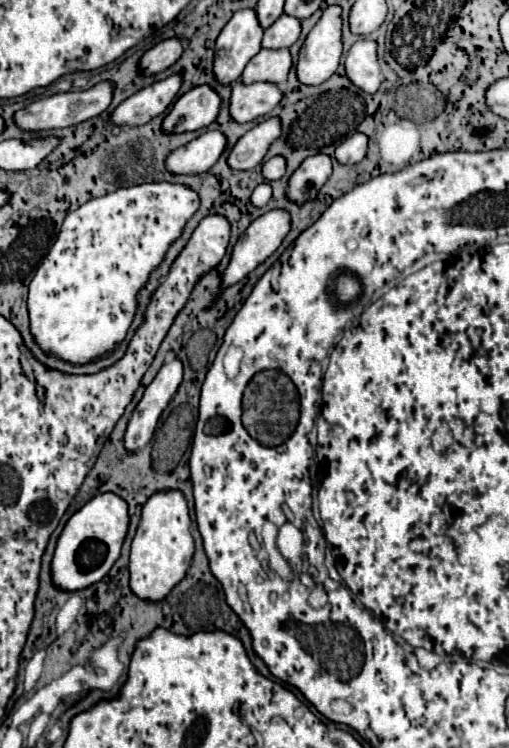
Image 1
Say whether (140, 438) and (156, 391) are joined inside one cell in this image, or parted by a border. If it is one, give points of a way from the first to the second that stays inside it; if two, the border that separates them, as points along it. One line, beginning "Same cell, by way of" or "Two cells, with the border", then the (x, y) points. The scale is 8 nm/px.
Same cell, by way of (148, 415)

